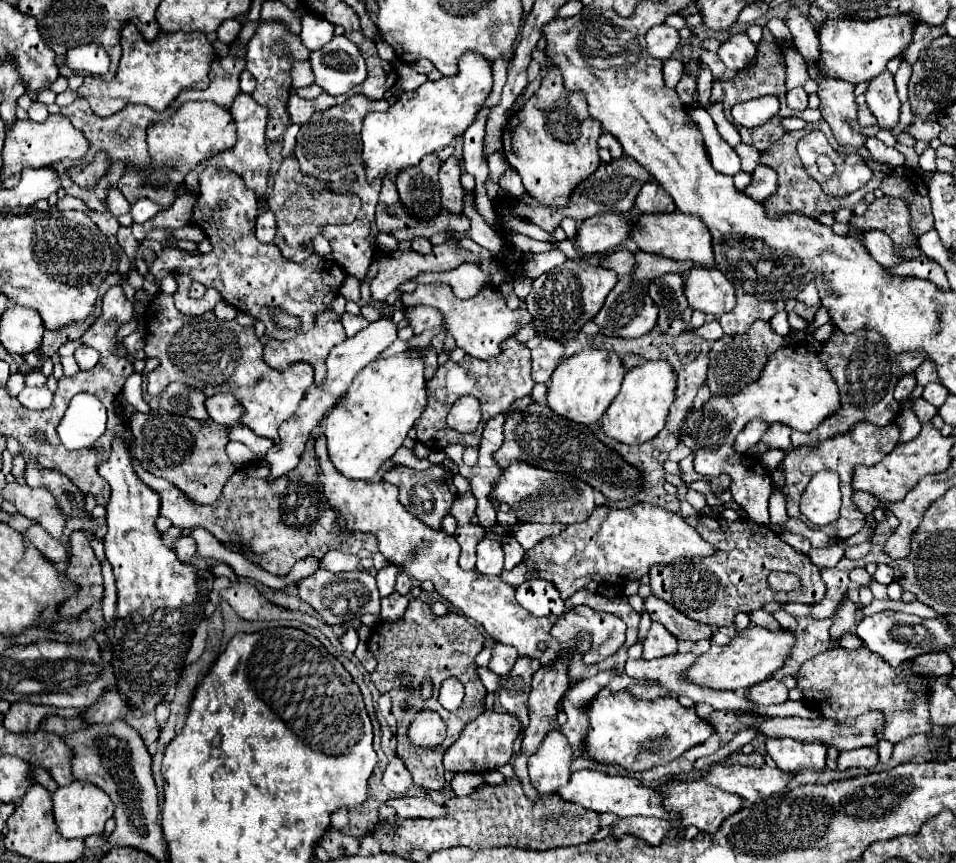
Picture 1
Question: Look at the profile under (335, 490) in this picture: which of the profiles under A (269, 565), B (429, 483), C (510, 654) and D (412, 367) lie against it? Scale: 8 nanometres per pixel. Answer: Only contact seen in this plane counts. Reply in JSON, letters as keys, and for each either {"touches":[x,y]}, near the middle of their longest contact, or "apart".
{"A":{"touches":[331,506]},"B":{"touches":[407,509]},"C":{"touches":[509,645]},"D":{"touches":[334,465]}}

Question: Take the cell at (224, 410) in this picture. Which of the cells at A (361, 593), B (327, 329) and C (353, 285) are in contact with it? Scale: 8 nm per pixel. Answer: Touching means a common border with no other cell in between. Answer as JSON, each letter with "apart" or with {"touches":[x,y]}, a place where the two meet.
{"A":"apart","B":"apart","C":"apart"}

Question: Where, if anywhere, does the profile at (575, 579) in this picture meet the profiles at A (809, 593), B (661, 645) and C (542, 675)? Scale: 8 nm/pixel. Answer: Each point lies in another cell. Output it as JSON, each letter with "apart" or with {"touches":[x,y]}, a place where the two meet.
{"A":{"touches":[689,558]},"B":"apart","C":"apart"}

